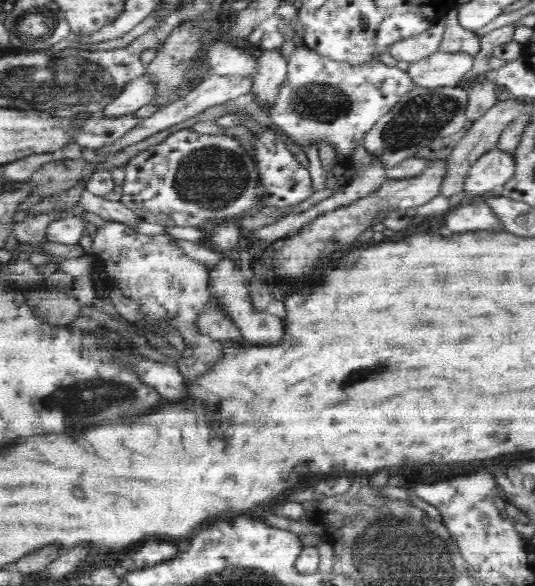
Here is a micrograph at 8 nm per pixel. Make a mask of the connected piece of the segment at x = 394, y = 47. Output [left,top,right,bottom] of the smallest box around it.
[385,22,444,63]

